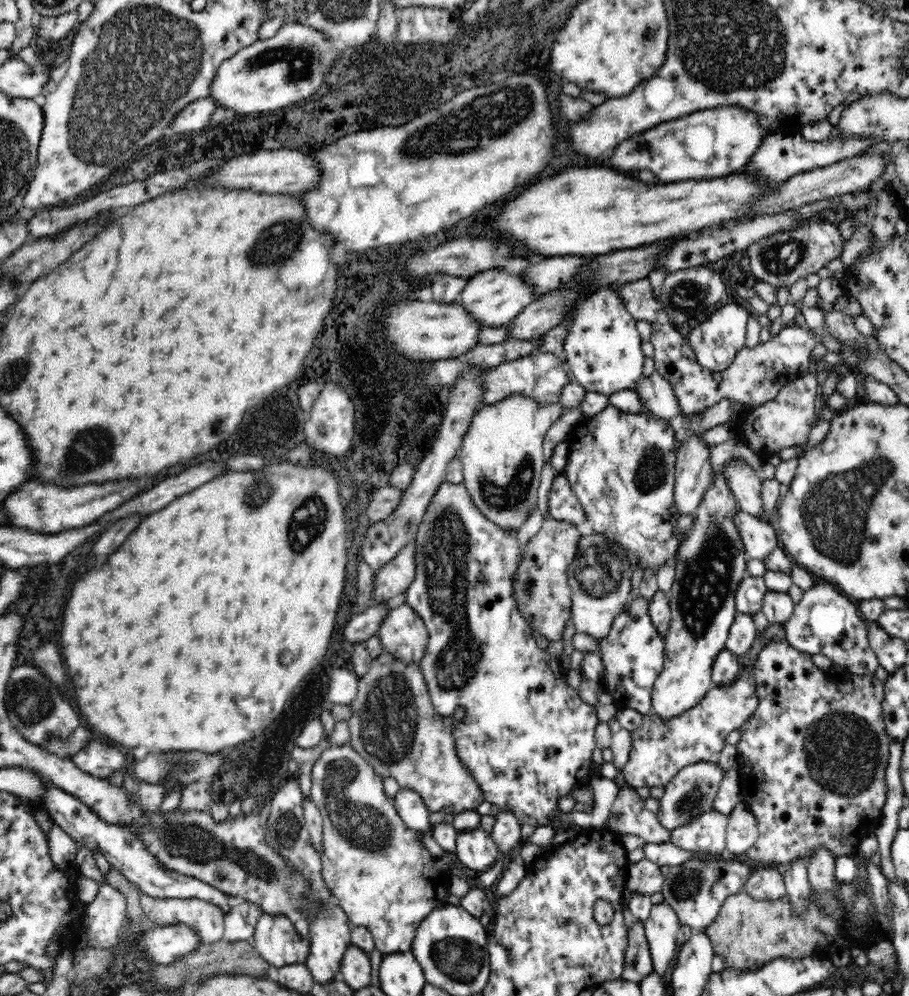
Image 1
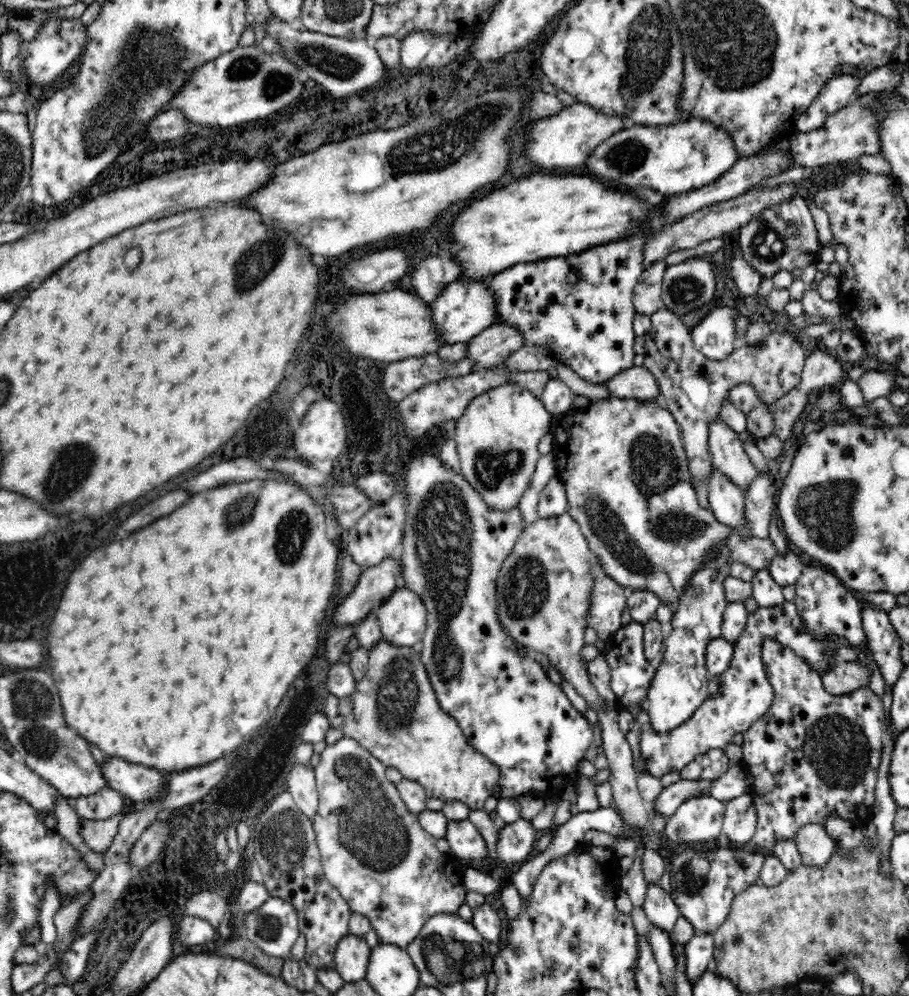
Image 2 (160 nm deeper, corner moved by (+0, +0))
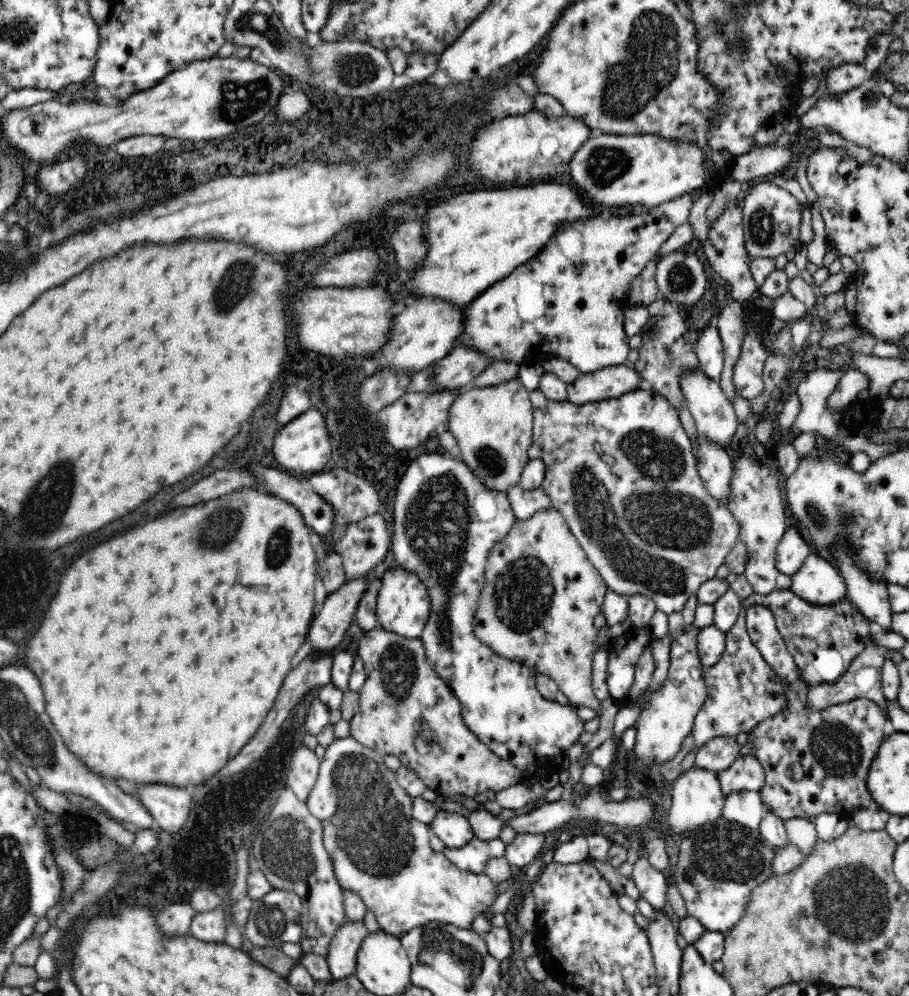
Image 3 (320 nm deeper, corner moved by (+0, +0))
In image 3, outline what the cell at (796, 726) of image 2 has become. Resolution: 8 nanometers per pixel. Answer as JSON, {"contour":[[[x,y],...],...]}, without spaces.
{"contour":[[[761,604],[745,610],[749,638],[761,655],[785,682],[789,682],[785,711],[762,721],[749,734],[753,744],[751,754],[764,767],[765,786],[759,792],[767,808],[782,820],[801,818],[814,822],[816,816],[828,812],[843,817],[850,814],[844,804],[875,809],[866,787],[866,777],[876,750],[884,738],[886,717],[871,700],[850,700],[819,711],[806,709],[807,688],[800,671],[786,648],[772,611]]]}

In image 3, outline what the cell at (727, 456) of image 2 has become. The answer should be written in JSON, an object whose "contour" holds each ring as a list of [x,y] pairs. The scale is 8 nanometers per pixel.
{"contour":[[[700,365],[698,368],[684,368],[678,374],[678,388],[684,395],[685,404],[690,410],[697,432],[722,448],[728,448],[730,440],[734,438],[736,430],[738,430],[738,416],[732,407],[729,396],[722,390],[719,381],[712,380],[706,373],[703,372]]]}

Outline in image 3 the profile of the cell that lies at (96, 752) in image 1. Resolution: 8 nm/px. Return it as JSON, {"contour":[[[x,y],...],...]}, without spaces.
{"contour":[[[143,784],[138,788],[139,801],[154,818],[157,830],[170,835],[182,830],[192,806],[190,788],[167,784]]]}

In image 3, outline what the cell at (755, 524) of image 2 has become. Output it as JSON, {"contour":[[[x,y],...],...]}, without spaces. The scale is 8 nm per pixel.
{"contour":[[[649,385],[630,390],[618,398],[594,400],[594,402],[584,404],[574,404],[567,398],[566,400],[550,400],[546,398],[539,387],[530,391],[529,397],[534,415],[532,443],[537,444],[540,448],[541,455],[538,458],[542,459],[546,465],[544,480],[540,484],[541,491],[549,497],[552,508],[562,512],[569,530],[578,540],[590,563],[605,580],[605,584],[619,595],[642,595],[651,598],[657,610],[667,615],[680,612],[690,596],[700,588],[701,583],[716,578],[719,566],[725,564],[726,556],[739,541],[739,524],[736,523],[725,504],[722,501],[717,501],[708,493],[704,481],[700,478],[696,468],[696,457],[692,451],[692,443],[678,419],[678,408],[662,393]]]}

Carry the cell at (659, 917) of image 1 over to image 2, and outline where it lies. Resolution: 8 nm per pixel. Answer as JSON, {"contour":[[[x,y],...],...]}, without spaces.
{"contour":[[[646,882],[643,909],[649,921],[666,932],[670,932],[681,915],[673,897],[665,893],[656,882]]]}

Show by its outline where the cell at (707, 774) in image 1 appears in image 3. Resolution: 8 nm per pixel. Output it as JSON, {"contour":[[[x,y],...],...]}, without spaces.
{"contour":[[[714,736],[696,750],[695,766],[718,774],[742,756],[736,737]]]}

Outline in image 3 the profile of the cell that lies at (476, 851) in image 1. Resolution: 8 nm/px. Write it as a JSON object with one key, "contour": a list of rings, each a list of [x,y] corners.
{"contour":[[[441,808],[434,814],[432,822],[428,822],[428,826],[432,834],[450,848],[460,848],[468,844],[475,836],[469,817]]]}

